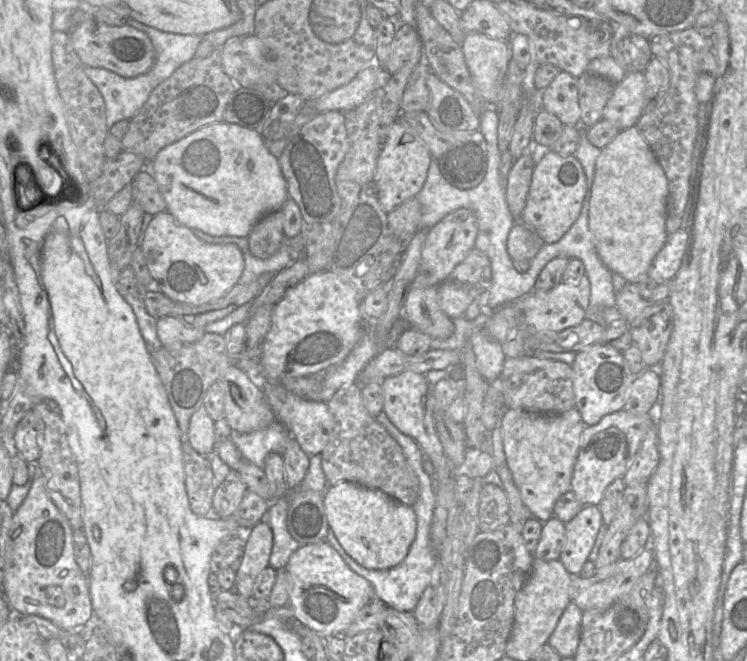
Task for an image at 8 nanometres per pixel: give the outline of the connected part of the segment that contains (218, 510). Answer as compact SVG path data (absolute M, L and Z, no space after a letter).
M231 471L222 484L216 488L212 508L206 517L217 519L232 517L247 491L248 488L240 475Z

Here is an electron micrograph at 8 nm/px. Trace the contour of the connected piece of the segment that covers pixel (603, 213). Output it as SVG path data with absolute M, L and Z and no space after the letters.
M635 126L619 131L595 162L594 180L589 199L589 229L596 241L597 253L604 265L621 275L627 283L638 284L668 239L666 213L668 180L647 141Z

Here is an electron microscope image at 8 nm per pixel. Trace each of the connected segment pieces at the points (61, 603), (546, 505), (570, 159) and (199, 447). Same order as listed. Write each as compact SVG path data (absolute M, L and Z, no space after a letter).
M41 476L32 479L31 488L14 512L5 551L2 590L16 615L36 615L46 618L62 630L76 629L85 625L93 616L88 575L77 565L73 548L73 528L67 517L50 499Z
M507 408L500 419L503 450L522 501L532 515L546 522L554 517L557 499L571 490L580 439L588 425L577 409L561 414L540 414Z
M549 151L534 165L531 184L524 210L518 222L533 230L544 244L558 242L580 216L583 201L587 194L587 181L581 163L574 155L561 156Z
M201 407L190 419L188 440L193 449L200 455L210 457L214 454L214 423L206 409Z

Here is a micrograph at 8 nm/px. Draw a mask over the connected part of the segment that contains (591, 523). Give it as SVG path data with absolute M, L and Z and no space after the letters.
M585 505L573 519L565 523L565 543L559 560L572 576L578 575L584 563L589 559L589 554L602 524L602 515L598 506L592 505Z

